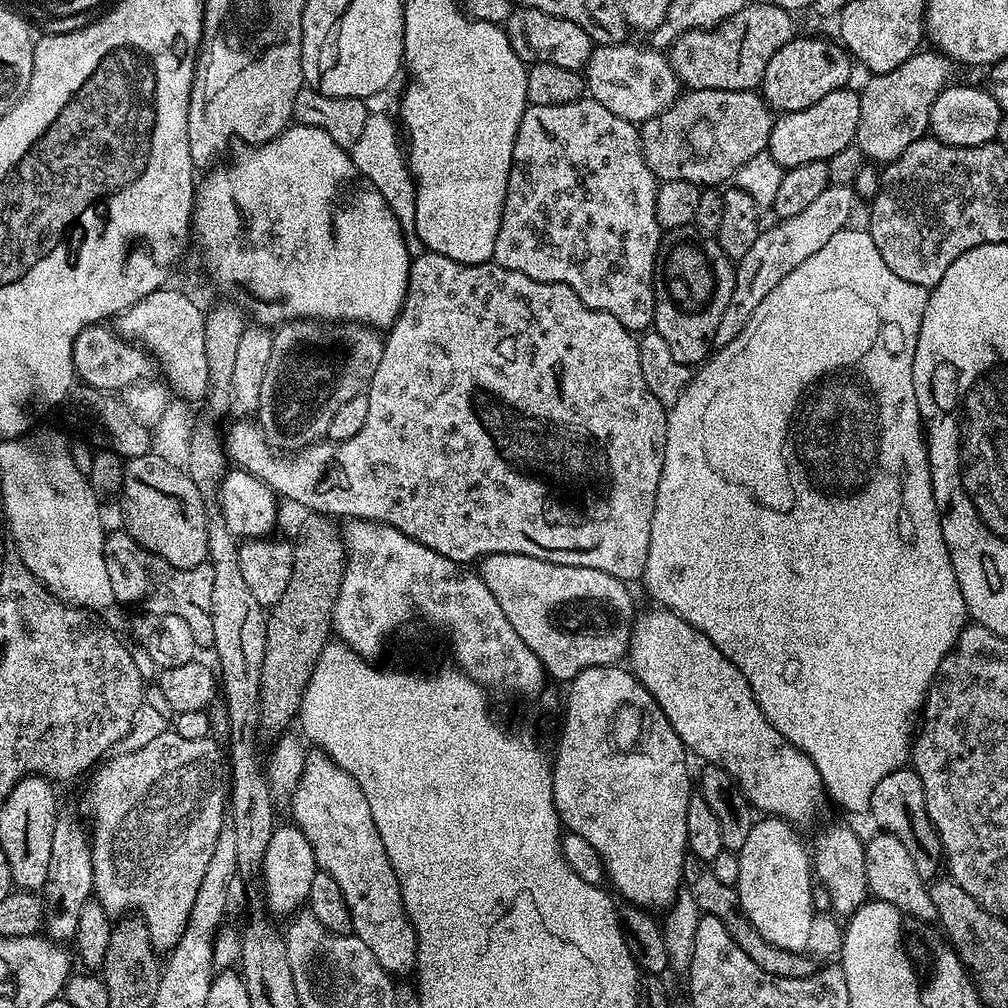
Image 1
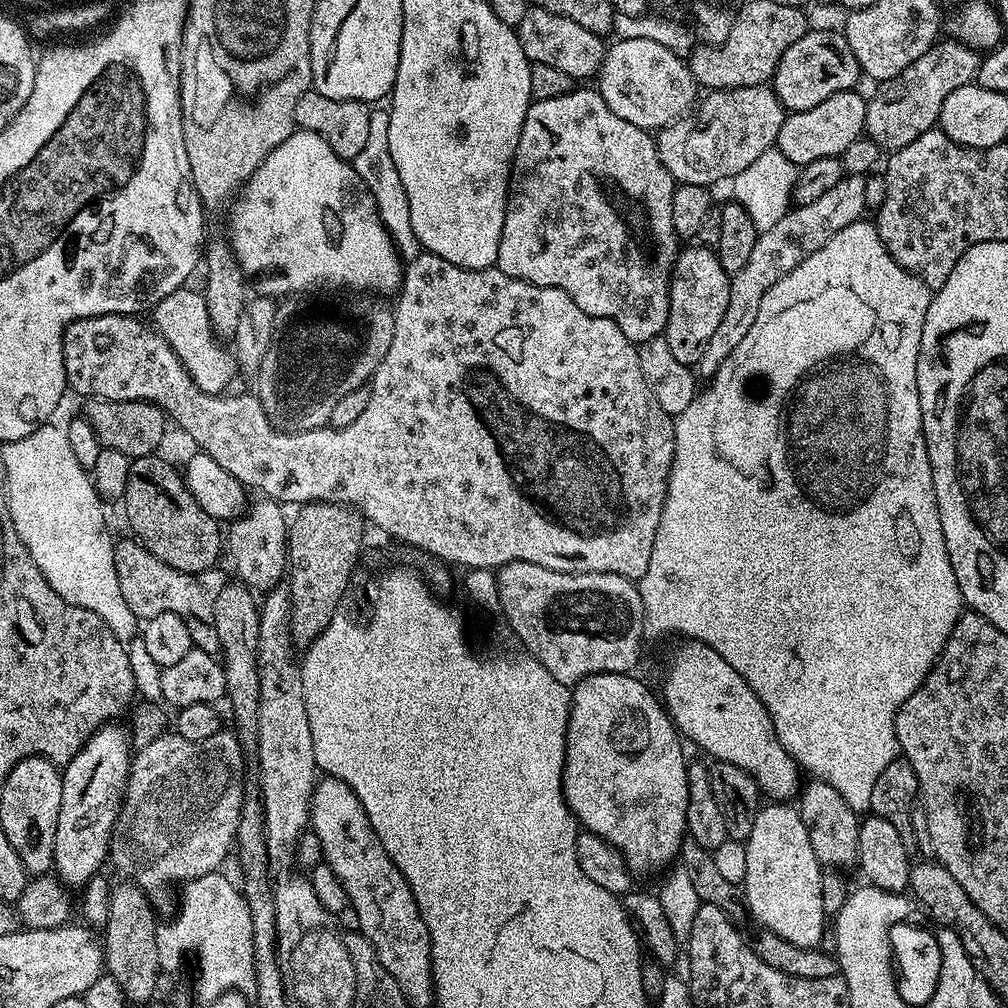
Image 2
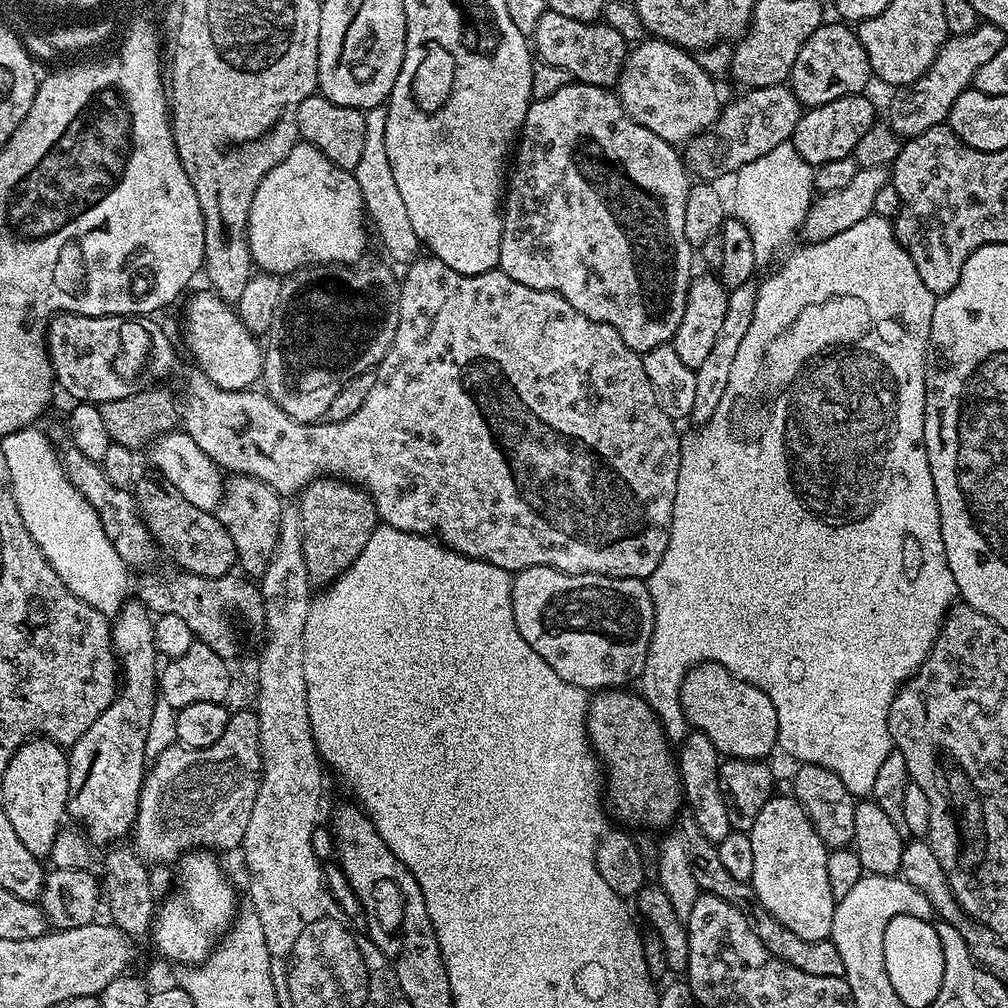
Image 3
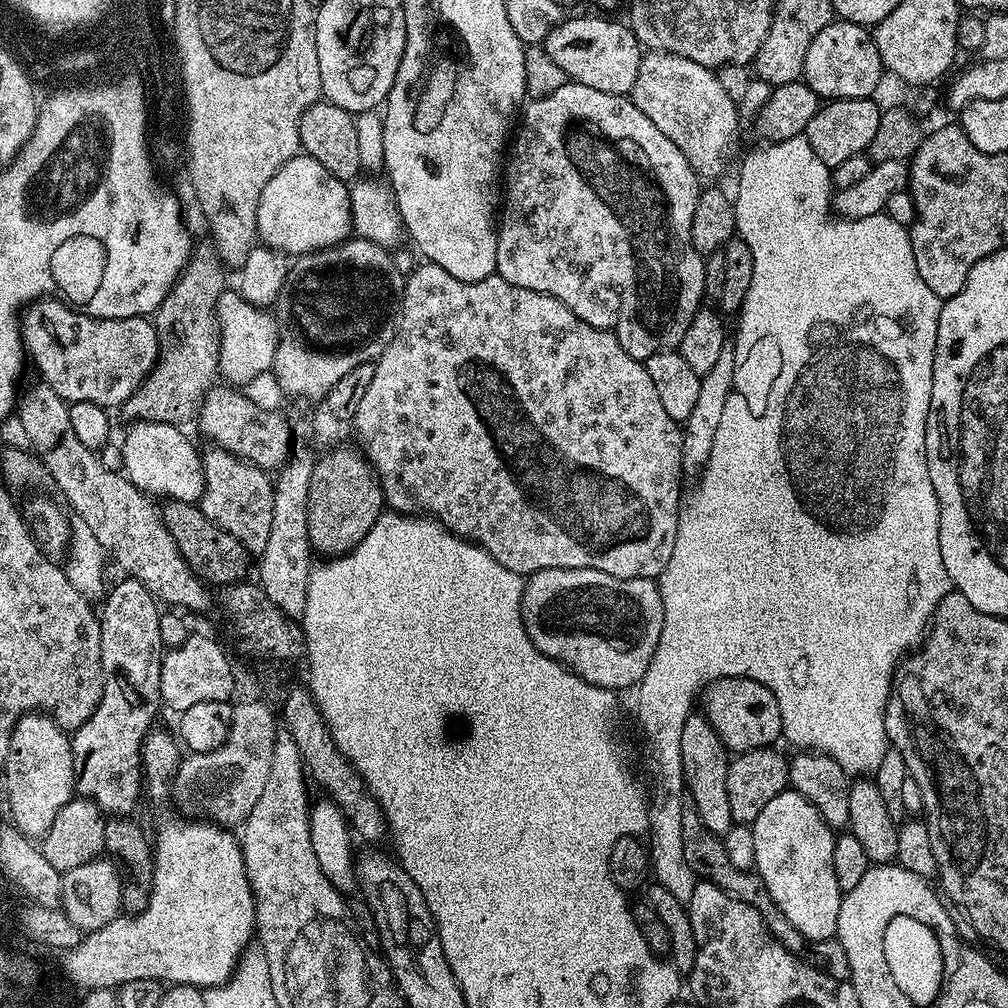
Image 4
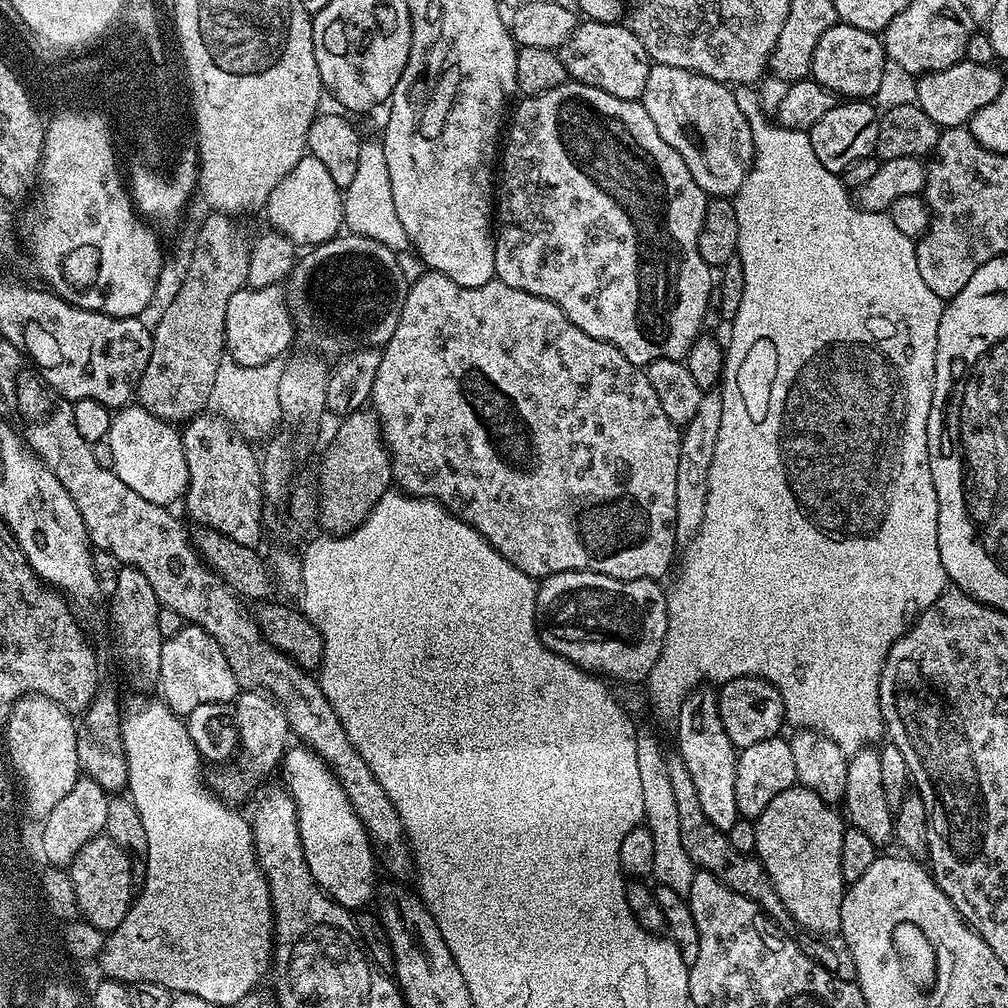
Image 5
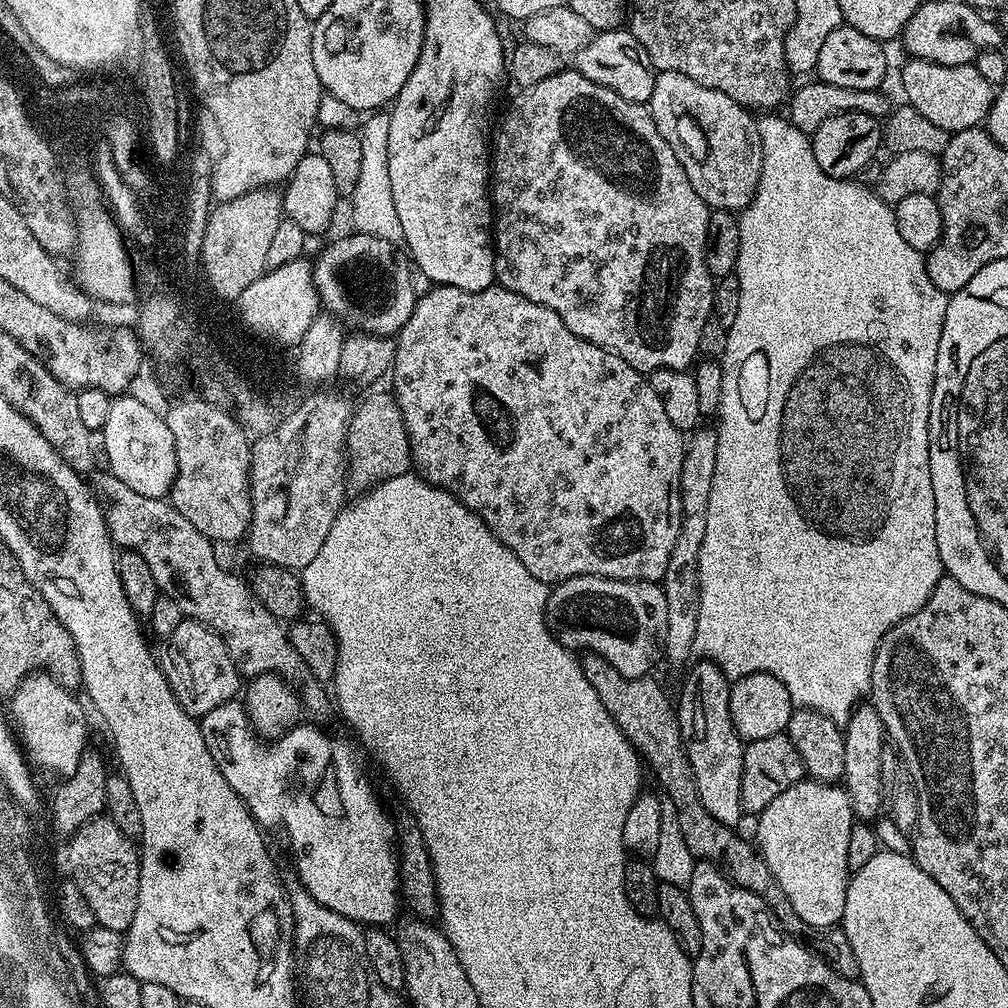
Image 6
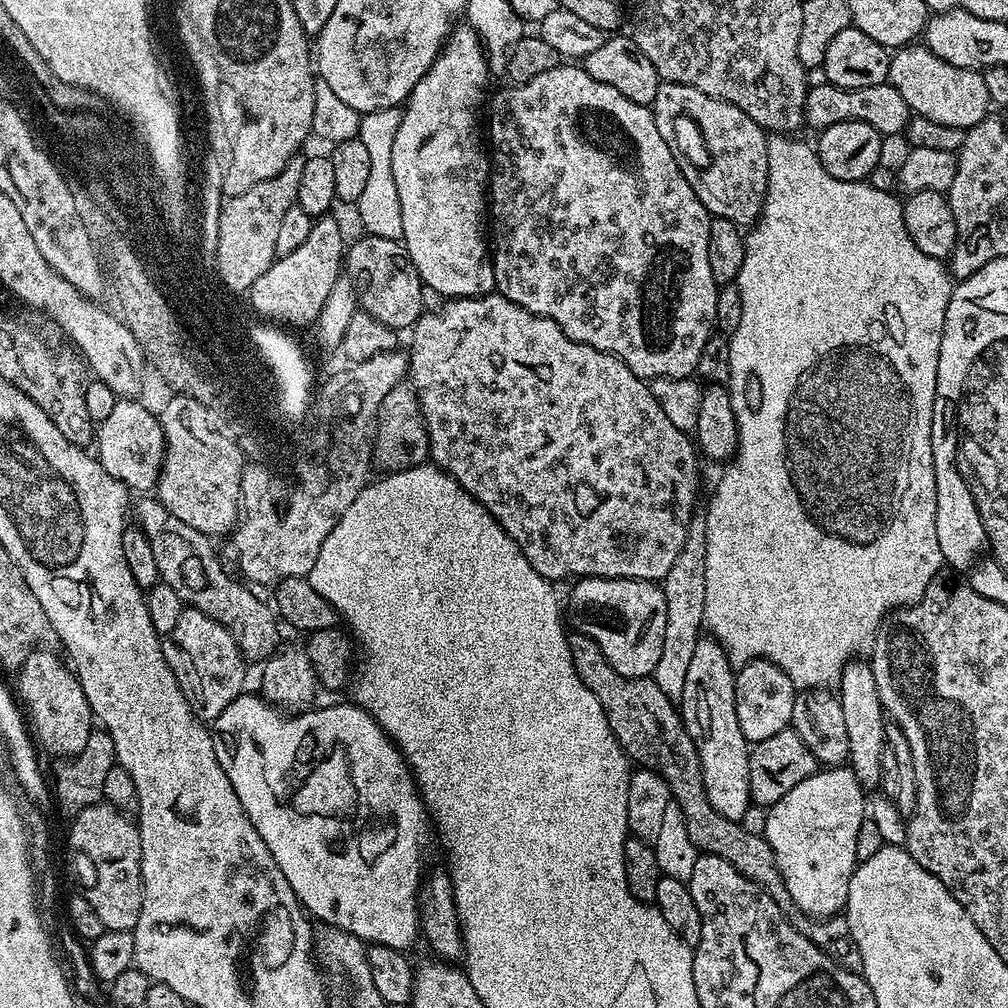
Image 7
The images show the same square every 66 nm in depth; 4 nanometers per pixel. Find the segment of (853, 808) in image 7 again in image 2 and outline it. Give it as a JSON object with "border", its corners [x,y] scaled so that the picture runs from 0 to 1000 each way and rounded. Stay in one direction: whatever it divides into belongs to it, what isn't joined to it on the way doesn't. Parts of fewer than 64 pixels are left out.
{"border":[[[762,796],[755,801],[748,812],[748,823],[744,823],[740,839],[740,871],[736,878],[738,896],[744,909],[754,916],[755,922],[788,935],[788,938],[797,940],[811,939],[817,929],[816,877],[813,874],[815,858],[804,839],[802,820],[796,815],[793,801],[786,802],[782,796]]]}

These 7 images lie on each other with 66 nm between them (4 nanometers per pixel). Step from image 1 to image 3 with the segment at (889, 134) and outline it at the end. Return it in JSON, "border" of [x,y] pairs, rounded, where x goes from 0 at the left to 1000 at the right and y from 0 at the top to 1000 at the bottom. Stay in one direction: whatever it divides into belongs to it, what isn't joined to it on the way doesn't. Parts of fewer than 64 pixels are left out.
{"border":[[[981,22],[973,23],[958,36],[941,36],[919,73],[904,83],[893,104],[879,115],[880,122],[894,137],[910,135],[923,129],[923,125],[938,122],[946,105],[946,97],[965,86],[966,73],[970,73],[970,69],[974,69],[974,65],[978,65],[978,62],[982,62],[997,43],[998,33]]]}

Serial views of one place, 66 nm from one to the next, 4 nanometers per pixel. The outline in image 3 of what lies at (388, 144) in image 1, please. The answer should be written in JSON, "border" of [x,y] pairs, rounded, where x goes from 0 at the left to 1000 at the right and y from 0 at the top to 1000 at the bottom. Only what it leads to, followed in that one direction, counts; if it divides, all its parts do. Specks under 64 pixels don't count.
{"border":[[[384,106],[367,107],[361,111],[363,121],[363,141],[359,144],[359,158],[355,160],[352,169],[353,180],[359,188],[361,197],[361,209],[364,217],[373,224],[373,230],[377,233],[377,238],[381,241],[381,246],[385,252],[384,257],[392,263],[404,264],[416,257],[419,243],[415,232],[411,232],[411,223],[408,222],[406,214],[403,213],[403,203],[399,200],[399,192],[395,189],[394,183],[391,182],[391,169],[387,169],[387,156],[383,153],[383,117],[385,116]]]}

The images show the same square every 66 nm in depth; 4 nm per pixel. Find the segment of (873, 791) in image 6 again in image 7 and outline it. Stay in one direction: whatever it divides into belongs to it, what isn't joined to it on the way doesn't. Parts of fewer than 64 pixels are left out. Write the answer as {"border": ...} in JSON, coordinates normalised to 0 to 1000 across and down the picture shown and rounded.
{"border":[[[842,654],[838,659],[831,676],[831,693],[835,700],[835,709],[839,715],[839,728],[843,728],[843,748],[840,757],[851,776],[858,780],[872,779],[875,764],[875,744],[877,737],[877,720],[879,707],[871,692],[871,685],[867,681],[867,669],[864,658],[860,654]]]}

